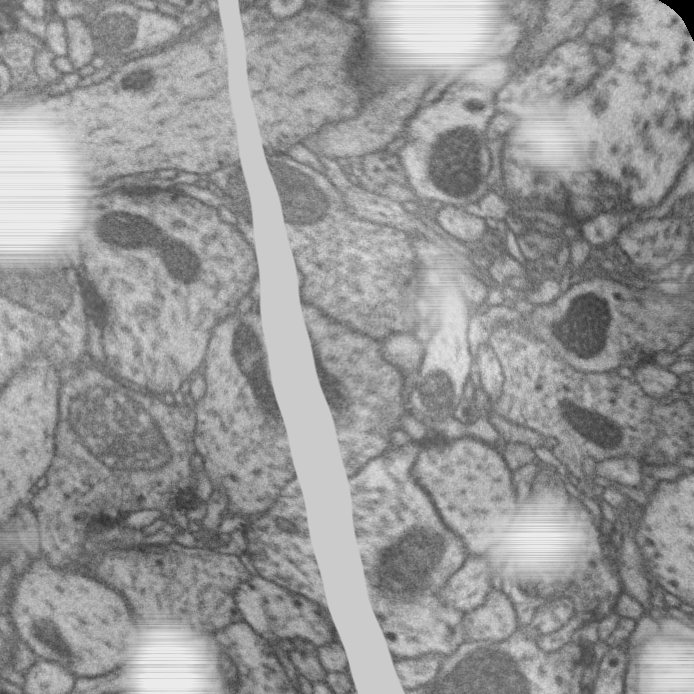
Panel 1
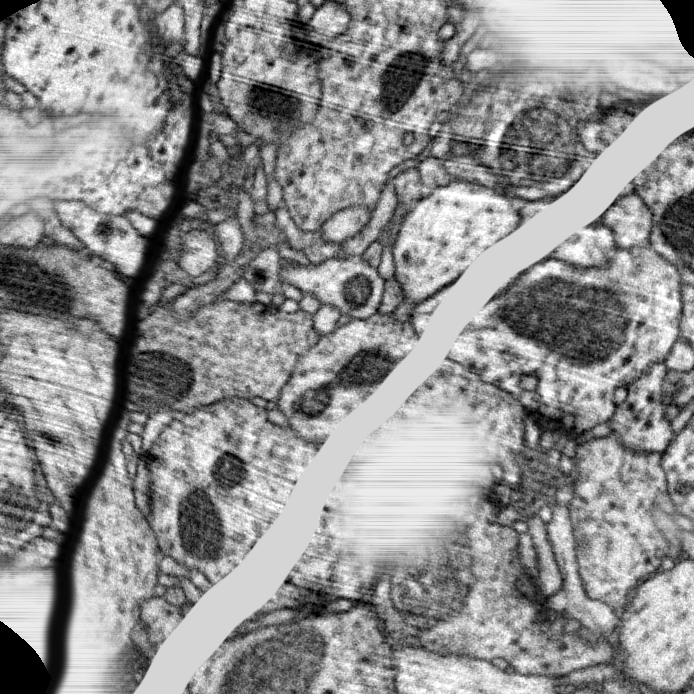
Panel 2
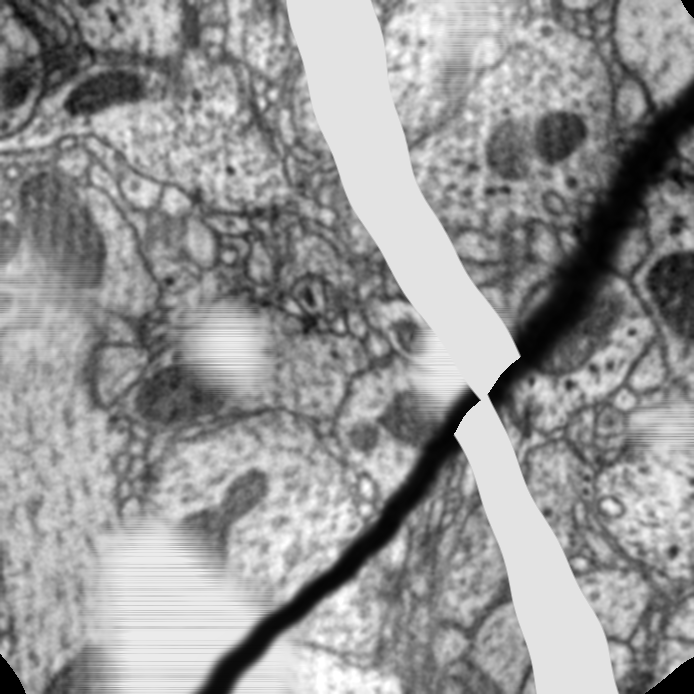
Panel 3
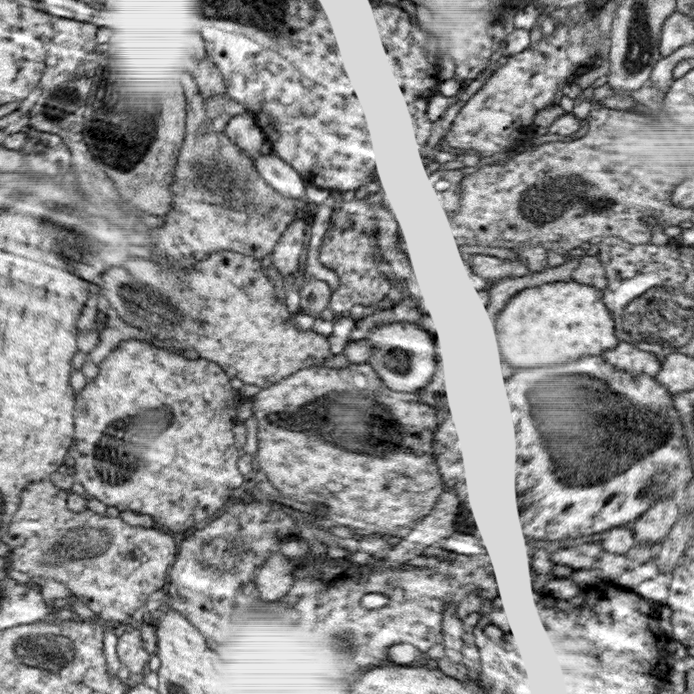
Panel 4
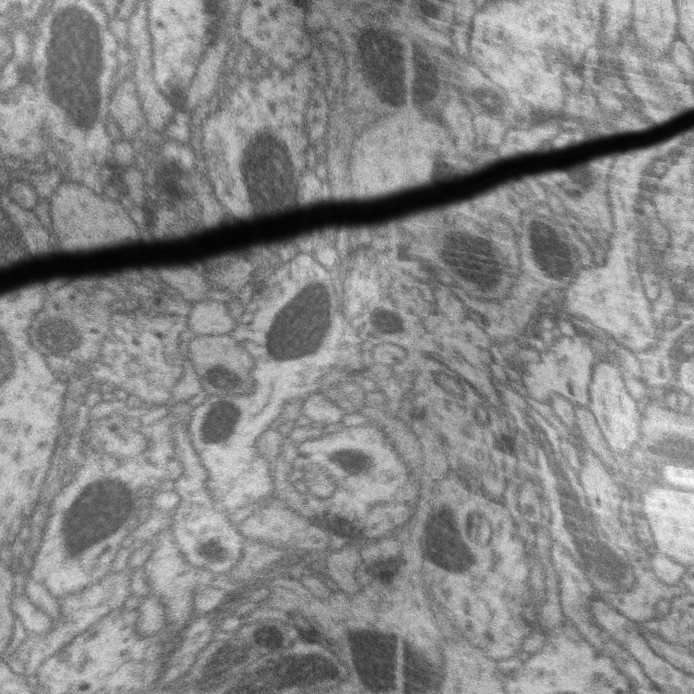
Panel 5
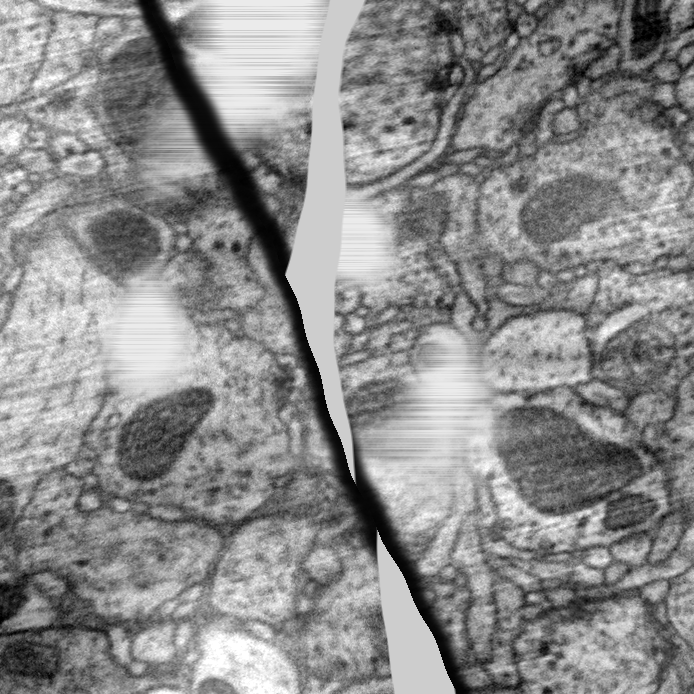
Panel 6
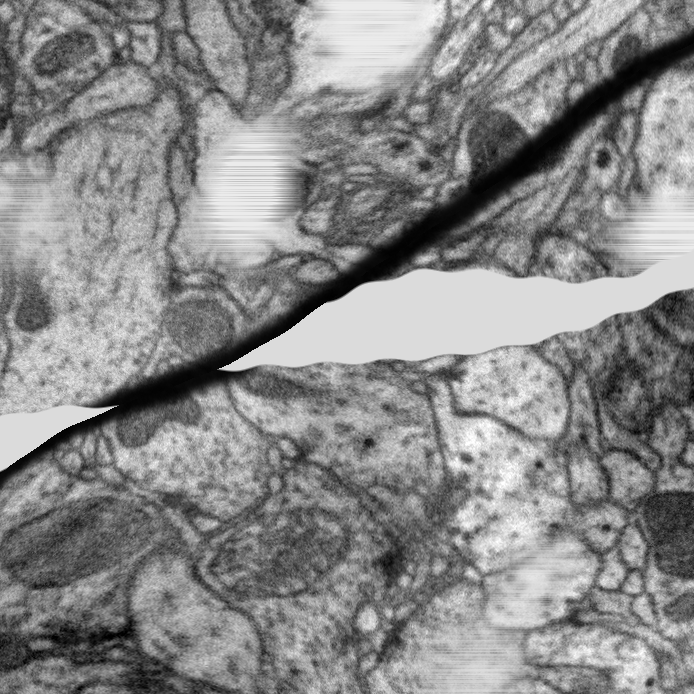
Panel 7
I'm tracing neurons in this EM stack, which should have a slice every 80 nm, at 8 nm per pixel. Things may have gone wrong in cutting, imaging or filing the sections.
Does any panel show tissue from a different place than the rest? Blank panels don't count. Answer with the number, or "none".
5

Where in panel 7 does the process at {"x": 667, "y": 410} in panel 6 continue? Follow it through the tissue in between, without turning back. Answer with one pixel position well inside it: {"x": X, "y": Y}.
{"x": 630, "y": 478}

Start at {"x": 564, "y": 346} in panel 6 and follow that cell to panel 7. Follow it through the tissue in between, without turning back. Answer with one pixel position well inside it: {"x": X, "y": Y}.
{"x": 514, "y": 384}

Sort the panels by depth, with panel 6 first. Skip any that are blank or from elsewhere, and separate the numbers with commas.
6, 4, 3, 2, 1, 7

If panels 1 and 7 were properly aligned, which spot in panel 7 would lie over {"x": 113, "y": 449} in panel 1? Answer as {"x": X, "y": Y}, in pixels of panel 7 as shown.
{"x": 285, "y": 571}

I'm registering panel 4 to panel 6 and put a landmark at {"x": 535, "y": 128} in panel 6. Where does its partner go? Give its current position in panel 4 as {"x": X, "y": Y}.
{"x": 530, "y": 130}

